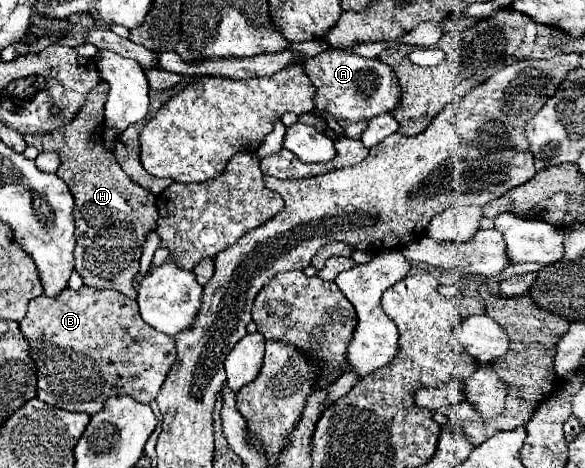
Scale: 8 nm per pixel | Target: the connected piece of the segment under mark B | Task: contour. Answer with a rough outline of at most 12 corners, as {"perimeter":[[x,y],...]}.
{"perimeter":[[116,290],[28,304],[38,398],[150,404],[176,360]]}

